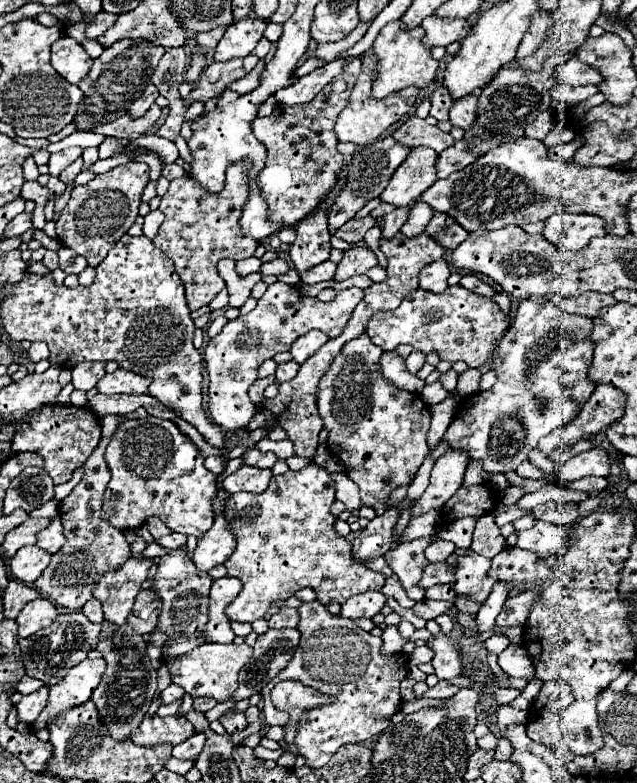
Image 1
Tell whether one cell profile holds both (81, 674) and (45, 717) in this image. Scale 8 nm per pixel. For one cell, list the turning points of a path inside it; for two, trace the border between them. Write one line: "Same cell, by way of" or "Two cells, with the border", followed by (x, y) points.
Same cell, by way of (74, 679)

